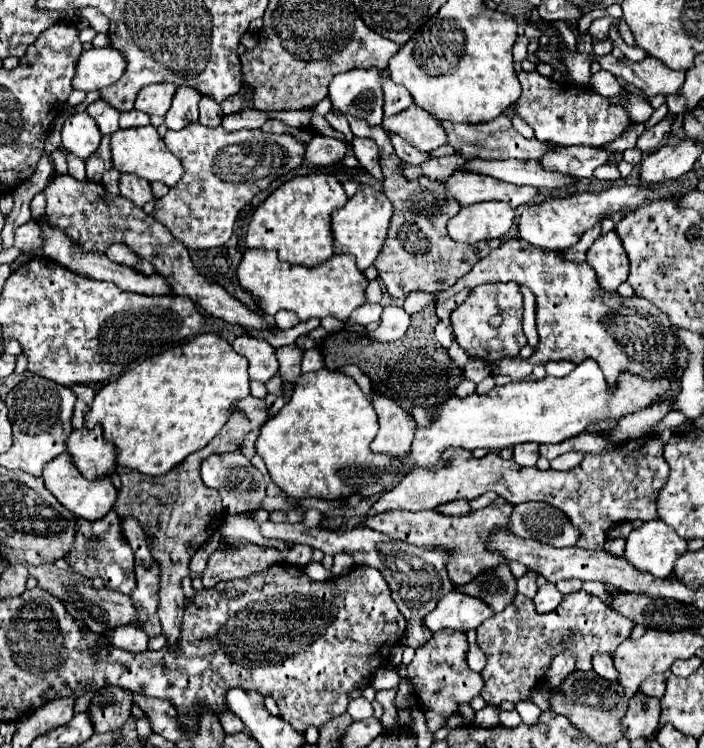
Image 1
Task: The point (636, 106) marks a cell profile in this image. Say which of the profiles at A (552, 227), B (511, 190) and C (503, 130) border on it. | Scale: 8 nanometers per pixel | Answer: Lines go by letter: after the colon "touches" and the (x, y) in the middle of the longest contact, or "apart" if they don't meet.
A: apart
B: apart
C: apart

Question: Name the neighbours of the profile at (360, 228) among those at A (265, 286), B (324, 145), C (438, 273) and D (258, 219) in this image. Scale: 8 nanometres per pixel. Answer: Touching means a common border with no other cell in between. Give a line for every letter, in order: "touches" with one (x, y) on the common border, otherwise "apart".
A: touches (353, 258)
B: apart
C: touches (388, 225)
D: touches (331, 225)

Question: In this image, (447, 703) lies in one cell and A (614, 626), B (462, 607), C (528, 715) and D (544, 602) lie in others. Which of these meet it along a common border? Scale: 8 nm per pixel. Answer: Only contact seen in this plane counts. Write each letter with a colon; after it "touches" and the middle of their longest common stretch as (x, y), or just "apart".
A: touches (483, 681)
B: touches (450, 629)
C: apart
D: apart

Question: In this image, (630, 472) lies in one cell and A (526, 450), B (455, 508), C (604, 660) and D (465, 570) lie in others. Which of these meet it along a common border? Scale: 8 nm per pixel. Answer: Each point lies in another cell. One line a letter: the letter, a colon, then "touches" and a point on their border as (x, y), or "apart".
A: touches (522, 465)
B: touches (451, 501)
C: apart
D: touches (399, 510)

